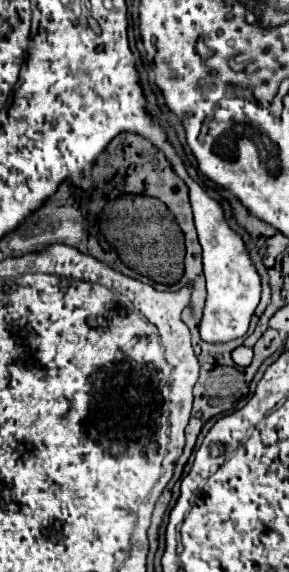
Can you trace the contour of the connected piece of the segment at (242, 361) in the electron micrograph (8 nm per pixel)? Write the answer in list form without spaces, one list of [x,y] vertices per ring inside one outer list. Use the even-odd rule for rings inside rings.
[[[236,347],[234,351],[232,351],[232,359],[234,359],[234,363],[238,365],[238,367],[248,367],[250,365],[250,361],[252,361],[252,349],[248,349],[248,347]]]

